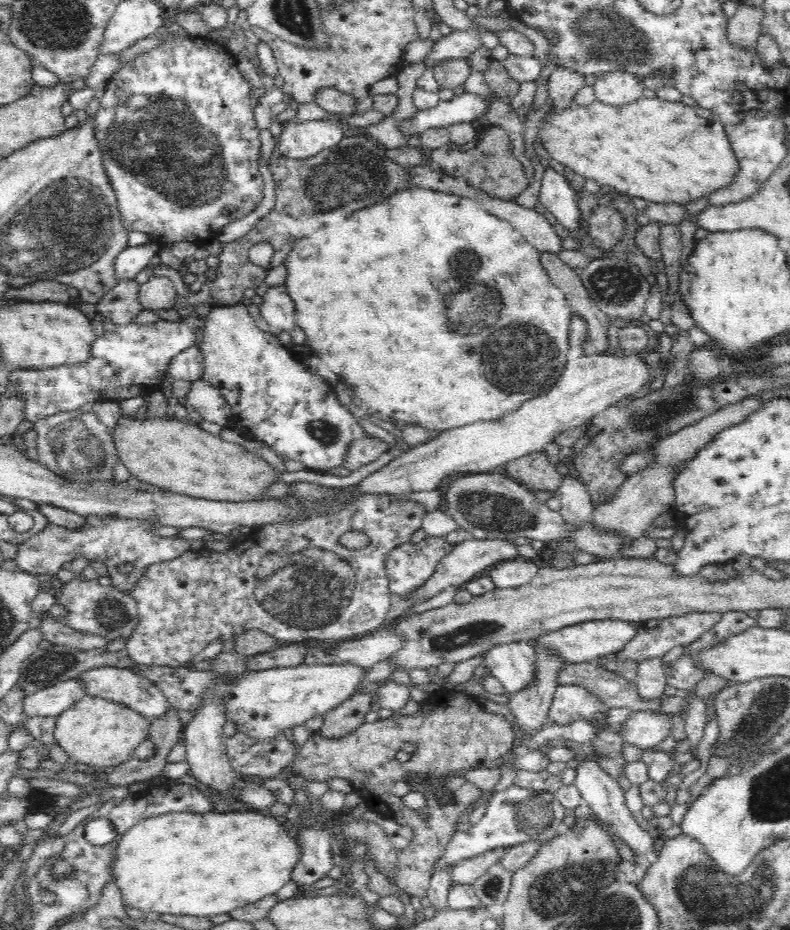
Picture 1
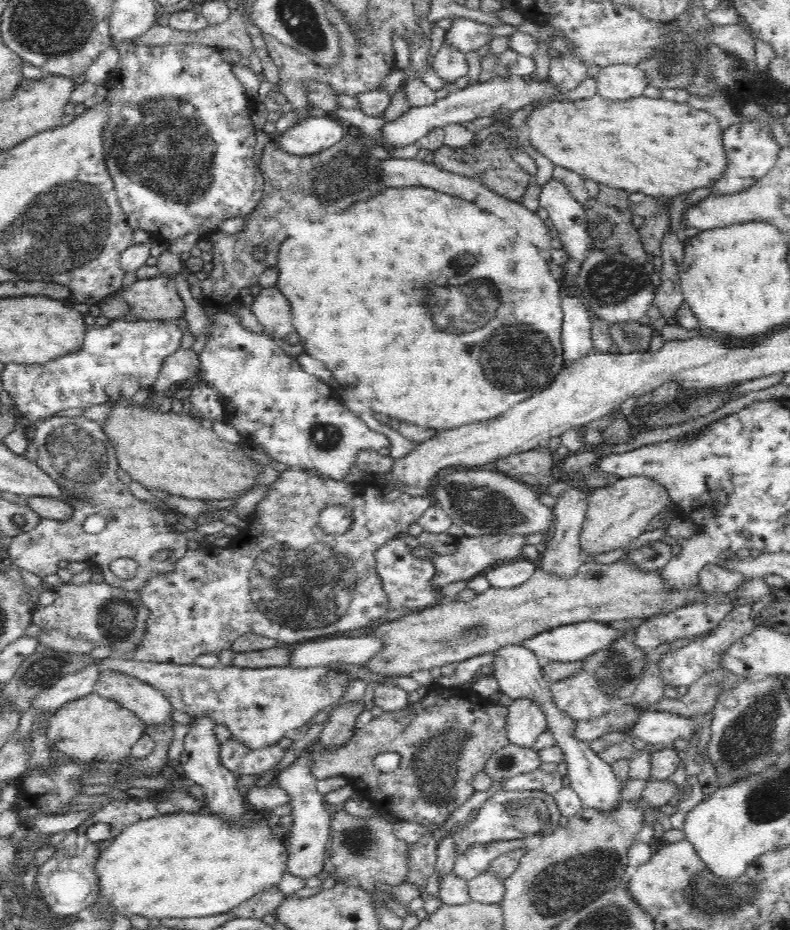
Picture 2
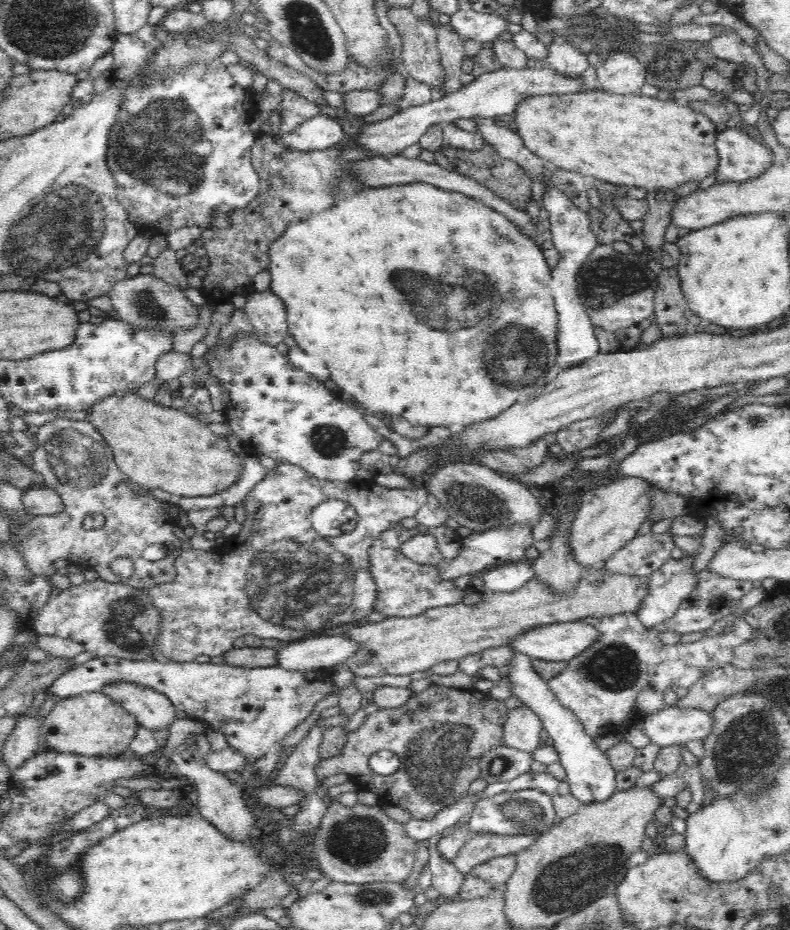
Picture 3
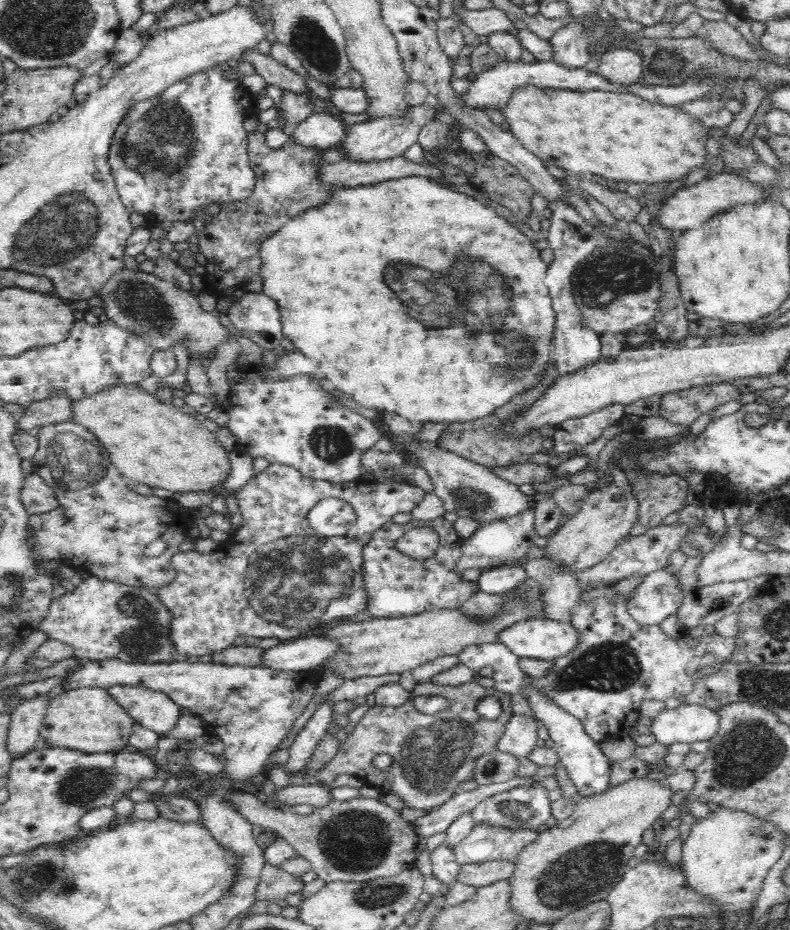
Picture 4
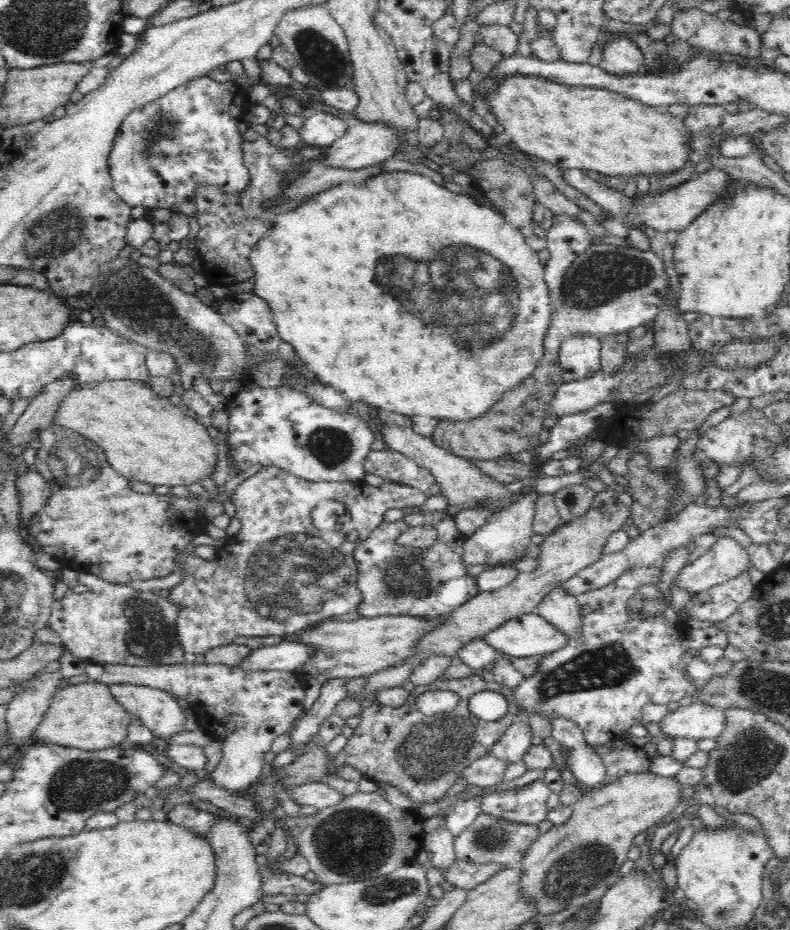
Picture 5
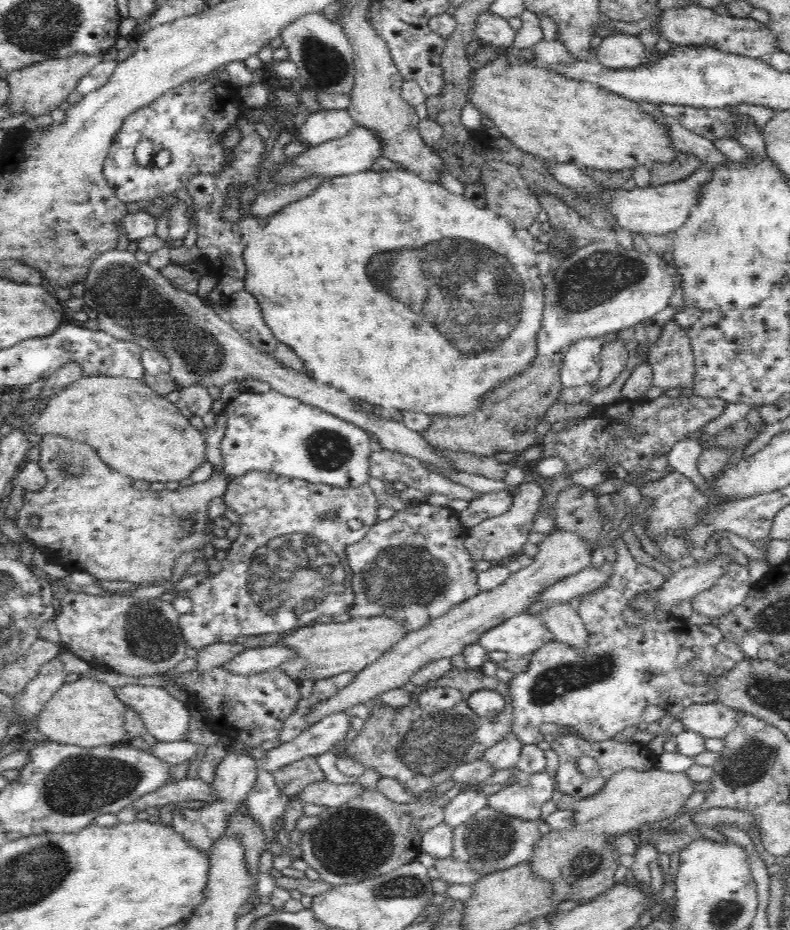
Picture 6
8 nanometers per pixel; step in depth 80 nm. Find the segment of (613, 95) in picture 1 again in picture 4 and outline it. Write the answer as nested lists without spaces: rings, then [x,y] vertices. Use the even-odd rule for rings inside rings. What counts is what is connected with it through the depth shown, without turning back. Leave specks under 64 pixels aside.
[[[624,48],[607,50],[601,56],[597,74],[617,86],[632,87],[642,80],[643,61],[638,53]]]

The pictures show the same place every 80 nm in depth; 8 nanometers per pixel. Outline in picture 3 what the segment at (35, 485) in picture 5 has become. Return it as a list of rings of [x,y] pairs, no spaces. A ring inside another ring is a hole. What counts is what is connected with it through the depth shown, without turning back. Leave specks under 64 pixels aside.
[[[36,486],[32,490],[24,491],[21,499],[24,509],[34,516],[54,516],[64,512],[64,501],[52,488]]]

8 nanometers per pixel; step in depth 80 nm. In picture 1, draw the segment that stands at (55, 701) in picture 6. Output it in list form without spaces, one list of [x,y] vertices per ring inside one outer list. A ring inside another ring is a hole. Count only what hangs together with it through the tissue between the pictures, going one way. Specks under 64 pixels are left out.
[[[84,695],[80,700],[72,704],[71,708],[62,712],[57,717],[54,736],[58,745],[64,749],[64,752],[70,757],[70,761],[74,763],[82,763],[85,765],[100,767],[103,769],[111,769],[133,758],[136,748],[140,747],[147,739],[151,732],[152,720],[140,712],[132,710],[125,704],[115,703],[100,697],[92,697]]]

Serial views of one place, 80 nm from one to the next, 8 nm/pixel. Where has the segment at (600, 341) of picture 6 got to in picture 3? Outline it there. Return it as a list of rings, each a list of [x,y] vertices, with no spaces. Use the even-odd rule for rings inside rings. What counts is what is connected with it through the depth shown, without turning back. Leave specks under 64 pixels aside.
[[[552,184],[545,189],[542,206],[549,212],[553,247],[561,255],[560,263],[552,269],[551,283],[556,309],[559,313],[558,360],[556,360],[556,364],[561,370],[577,365],[581,360],[586,360],[588,357],[596,356],[599,353],[598,341],[594,331],[595,325],[592,323],[584,303],[582,303],[577,282],[580,268],[598,244],[596,235],[589,227],[590,216],[586,212],[582,212],[558,186]]]

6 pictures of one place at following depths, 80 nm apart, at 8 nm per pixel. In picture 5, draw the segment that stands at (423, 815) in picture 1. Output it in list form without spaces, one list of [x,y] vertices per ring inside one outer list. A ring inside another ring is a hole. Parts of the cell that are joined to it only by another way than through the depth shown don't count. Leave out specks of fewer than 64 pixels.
[[[477,672],[462,680],[442,680],[432,684],[415,686],[409,693],[406,704],[399,707],[384,706],[377,700],[369,706],[363,706],[360,723],[342,748],[332,760],[330,773],[337,773],[343,767],[350,767],[363,776],[374,780],[376,785],[388,784],[396,787],[414,804],[436,804],[442,802],[448,790],[463,779],[463,773],[471,765],[490,752],[500,737],[504,736],[508,725],[520,719],[519,708],[511,688],[496,681],[487,683]],[[448,690],[456,694],[457,705],[450,712],[426,716],[415,705],[417,696],[424,692]],[[492,690],[503,693],[507,700],[506,716],[486,722],[480,720],[470,710],[470,698],[478,692]]]

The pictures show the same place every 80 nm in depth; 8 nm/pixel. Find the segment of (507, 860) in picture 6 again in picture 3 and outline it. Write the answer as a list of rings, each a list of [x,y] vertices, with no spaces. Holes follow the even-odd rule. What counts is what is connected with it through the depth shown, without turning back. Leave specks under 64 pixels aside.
[[[476,834],[472,840],[468,840],[458,856],[454,858],[454,867],[464,878],[471,877],[477,867],[486,864],[495,856],[518,854],[527,849],[534,841],[534,836],[498,836],[496,834]]]

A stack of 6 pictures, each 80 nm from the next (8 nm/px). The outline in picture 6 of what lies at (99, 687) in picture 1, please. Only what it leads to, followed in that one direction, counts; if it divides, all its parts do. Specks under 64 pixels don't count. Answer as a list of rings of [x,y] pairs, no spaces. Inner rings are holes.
[[[128,684],[113,688],[117,699],[131,708],[144,721],[146,730],[159,742],[187,740],[190,711],[184,703],[170,695],[163,687]]]

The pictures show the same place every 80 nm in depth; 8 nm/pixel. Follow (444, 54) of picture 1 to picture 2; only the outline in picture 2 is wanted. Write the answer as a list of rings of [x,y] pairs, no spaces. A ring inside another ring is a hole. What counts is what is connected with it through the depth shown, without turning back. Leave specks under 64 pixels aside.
[[[456,17],[451,27],[445,32],[443,44],[464,55],[474,50],[480,51],[482,46],[492,40],[493,29],[494,27],[488,24]]]

